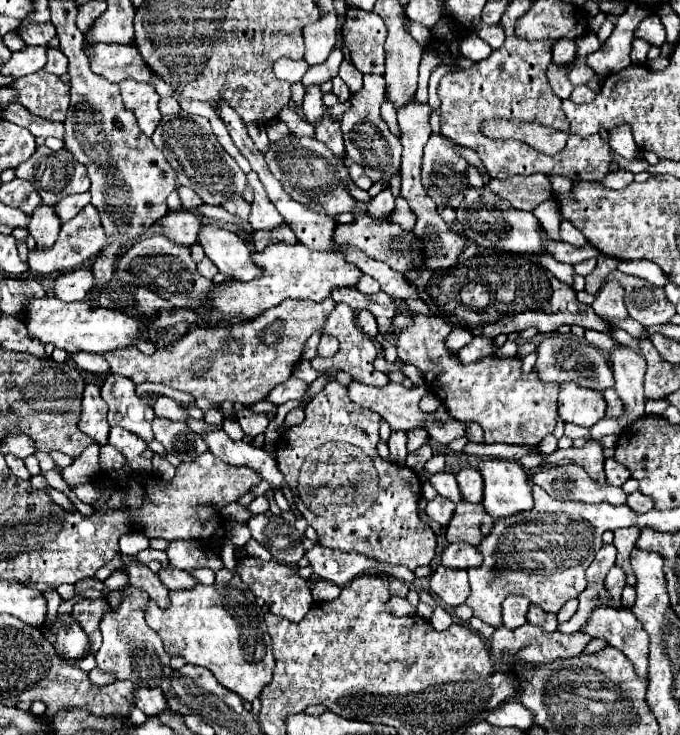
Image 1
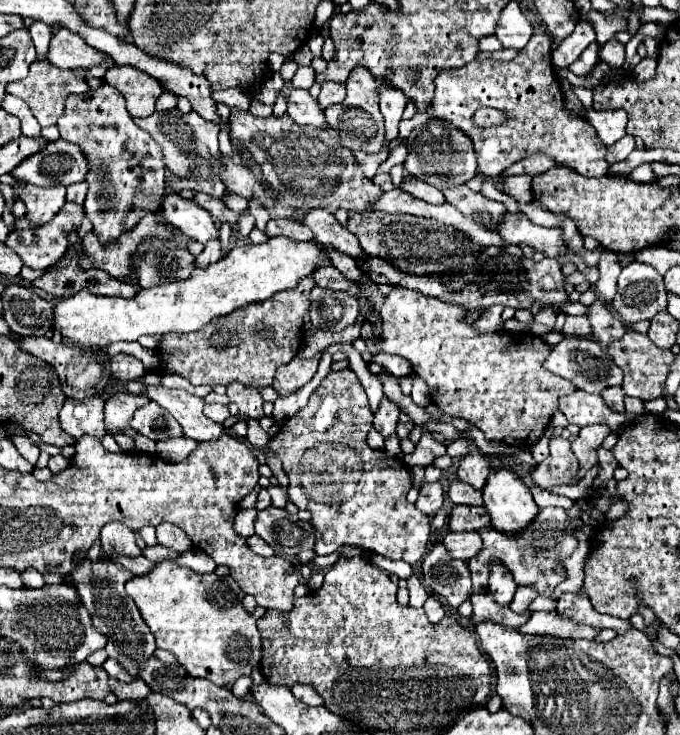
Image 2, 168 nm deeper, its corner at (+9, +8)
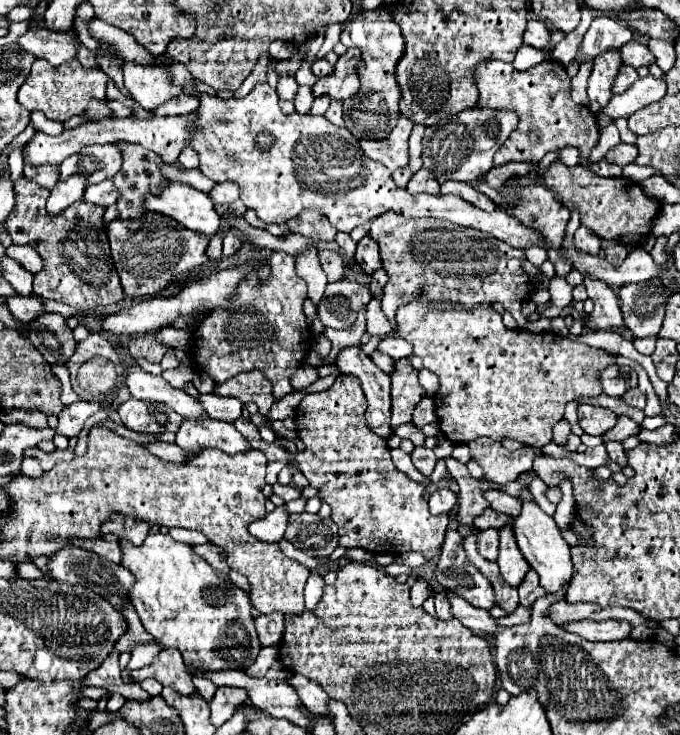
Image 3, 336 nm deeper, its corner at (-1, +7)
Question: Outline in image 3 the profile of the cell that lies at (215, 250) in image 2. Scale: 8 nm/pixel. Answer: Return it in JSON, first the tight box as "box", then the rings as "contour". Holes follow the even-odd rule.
{"box":[223,234,241,256],"contour":[[[227,234],[225,238],[223,238],[223,256],[231,256],[231,254],[235,254],[239,248],[241,248],[241,238],[239,236],[235,236],[235,234]]]}

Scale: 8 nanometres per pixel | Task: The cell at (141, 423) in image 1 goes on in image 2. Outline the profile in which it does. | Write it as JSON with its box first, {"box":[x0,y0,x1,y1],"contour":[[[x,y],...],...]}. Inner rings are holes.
{"box":[111,353,145,383],"contour":[[[119,353],[111,359],[111,377],[115,383],[129,383],[133,379],[141,379],[145,375],[145,367],[137,357]]]}

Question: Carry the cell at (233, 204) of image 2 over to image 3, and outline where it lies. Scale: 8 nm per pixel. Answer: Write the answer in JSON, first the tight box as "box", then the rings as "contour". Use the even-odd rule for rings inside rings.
{"box":[209,182,239,204],"contour":[[[221,182],[209,192],[209,196],[217,204],[233,204],[239,200],[239,186],[235,186],[235,182]]]}

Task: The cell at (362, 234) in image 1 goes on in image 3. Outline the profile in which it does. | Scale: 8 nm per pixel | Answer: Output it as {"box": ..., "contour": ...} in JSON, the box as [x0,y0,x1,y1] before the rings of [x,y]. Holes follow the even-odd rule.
{"box":[369,214,535,338],"contour":[[[381,214],[375,218],[369,226],[369,238],[379,244],[381,260],[389,276],[381,306],[393,326],[391,336],[399,338],[395,312],[401,304],[407,304],[411,296],[423,296],[429,298],[429,302],[447,300],[463,306],[499,302],[513,314],[519,328],[529,324],[521,314],[521,302],[531,296],[535,286],[521,266],[523,250],[473,228],[453,226],[443,220],[409,220],[401,214]]]}

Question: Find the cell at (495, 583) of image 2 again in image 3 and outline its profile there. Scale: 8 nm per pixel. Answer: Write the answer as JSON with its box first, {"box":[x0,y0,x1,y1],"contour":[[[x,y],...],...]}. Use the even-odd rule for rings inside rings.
{"box":[497,526,529,588],"contour":[[[505,526],[503,530],[499,530],[499,536],[501,536],[501,544],[499,544],[497,564],[501,568],[501,576],[509,586],[517,588],[529,570],[527,560],[519,554],[519,548],[511,538],[511,526]]]}

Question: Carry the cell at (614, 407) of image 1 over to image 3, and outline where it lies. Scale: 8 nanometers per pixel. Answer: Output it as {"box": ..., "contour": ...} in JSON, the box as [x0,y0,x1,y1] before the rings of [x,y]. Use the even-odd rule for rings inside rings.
{"box":[621,388,645,408],"contour":[[[639,388],[627,390],[621,398],[623,398],[629,406],[635,406],[635,408],[643,408],[643,406],[645,406],[645,394],[643,394]]]}

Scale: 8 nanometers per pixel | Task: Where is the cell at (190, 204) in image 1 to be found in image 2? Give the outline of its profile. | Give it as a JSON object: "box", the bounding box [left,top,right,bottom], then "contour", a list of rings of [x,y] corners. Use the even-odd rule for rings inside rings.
{"box":[193,193,239,233],"contour":[[[195,193],[193,201],[195,201],[197,205],[201,205],[203,209],[207,209],[207,211],[213,215],[215,221],[219,221],[219,223],[227,221],[227,223],[231,225],[233,233],[237,233],[237,221],[239,221],[239,215],[233,213],[233,211],[229,211],[229,209],[223,205],[221,199],[209,197],[209,195],[205,195],[205,193]]]}

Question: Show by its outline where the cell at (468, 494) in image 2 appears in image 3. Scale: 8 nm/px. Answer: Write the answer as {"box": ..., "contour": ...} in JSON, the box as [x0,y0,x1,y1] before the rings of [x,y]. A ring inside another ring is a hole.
{"box":[483,490,519,516],"contour":[[[487,490],[483,496],[489,502],[489,508],[493,508],[497,512],[507,514],[507,516],[519,514],[519,498],[513,498],[505,492],[499,492],[499,490]]]}

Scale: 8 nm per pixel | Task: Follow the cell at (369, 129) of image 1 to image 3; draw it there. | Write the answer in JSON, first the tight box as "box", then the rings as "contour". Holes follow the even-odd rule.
{"box":[341,8,403,140],"contour":[[[383,8],[359,10],[351,16],[351,20],[343,24],[341,40],[351,40],[351,48],[361,50],[361,60],[357,66],[361,88],[353,98],[343,100],[345,128],[359,140],[387,138],[399,116],[399,86],[395,82],[393,68],[403,54],[401,30],[395,26],[395,22],[391,22],[391,18],[387,18],[387,14],[383,16]]]}

